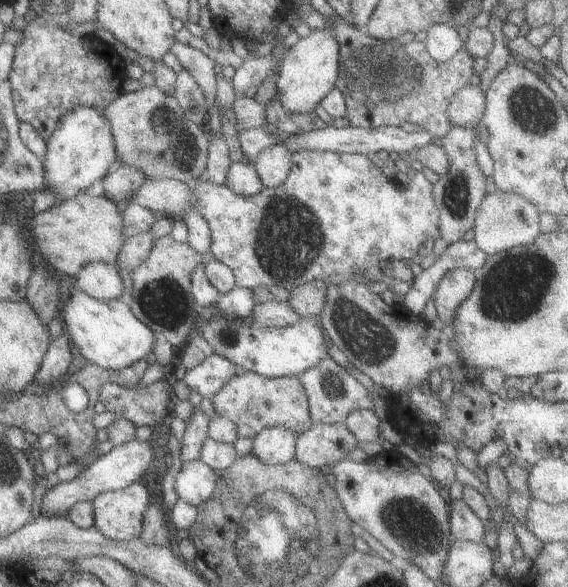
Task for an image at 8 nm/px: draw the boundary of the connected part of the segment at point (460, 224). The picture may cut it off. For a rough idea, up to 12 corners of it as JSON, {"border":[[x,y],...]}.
{"border":[[450,125],[437,140],[447,171],[431,184],[439,238],[471,228],[485,195],[474,130]]}

